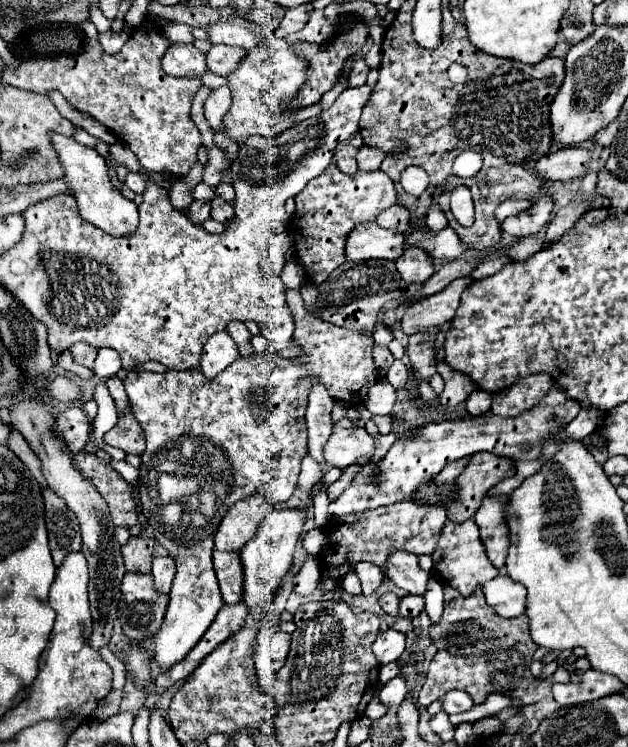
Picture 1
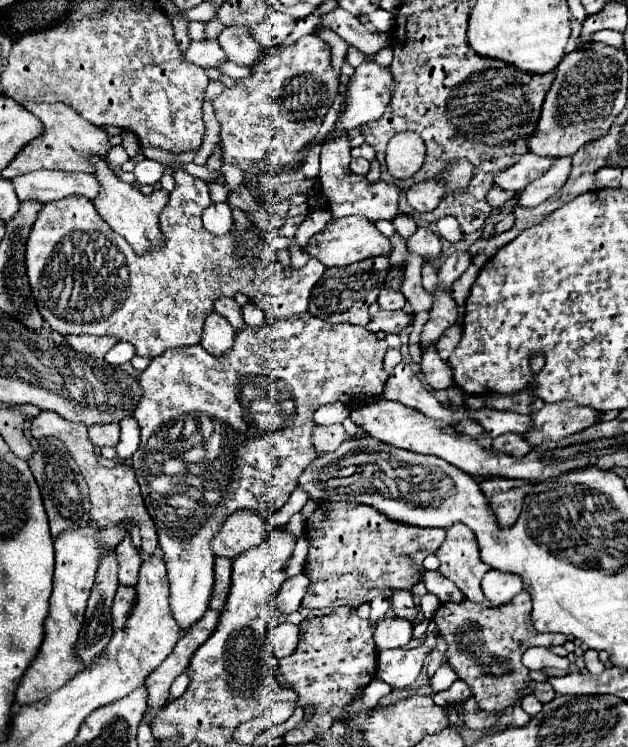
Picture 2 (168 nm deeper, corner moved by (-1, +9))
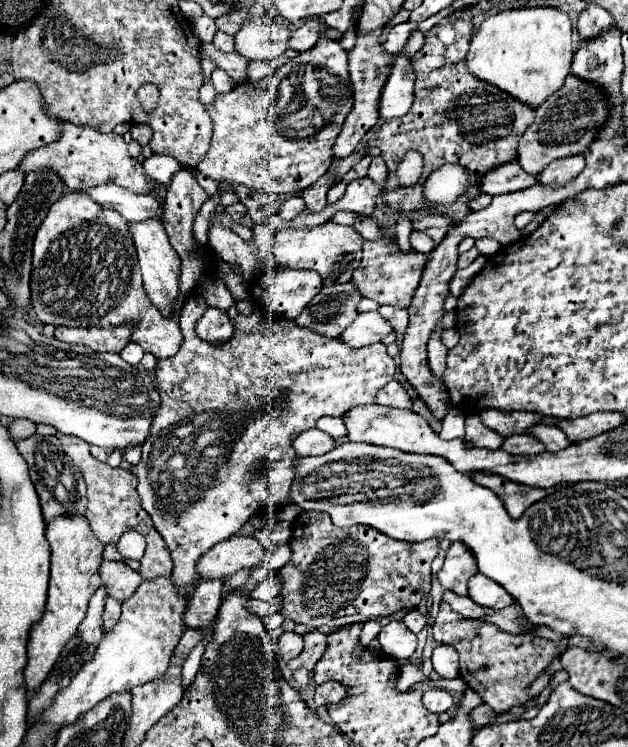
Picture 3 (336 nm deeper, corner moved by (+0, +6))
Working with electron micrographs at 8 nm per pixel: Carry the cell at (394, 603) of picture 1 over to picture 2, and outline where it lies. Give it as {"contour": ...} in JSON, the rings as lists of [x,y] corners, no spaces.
{"contour":[[[396,590],[394,596],[392,596],[392,610],[398,618],[404,618],[404,620],[414,620],[416,614],[418,614],[418,608],[414,604],[414,598],[408,590]]]}

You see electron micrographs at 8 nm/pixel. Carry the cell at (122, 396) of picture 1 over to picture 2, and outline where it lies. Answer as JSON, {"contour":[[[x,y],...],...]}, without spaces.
{"contour":[[[126,416],[120,420],[120,428],[122,428],[122,436],[116,446],[116,454],[118,454],[118,458],[126,460],[134,454],[134,450],[138,448],[138,442],[140,442],[138,422],[134,420],[134,416]]]}

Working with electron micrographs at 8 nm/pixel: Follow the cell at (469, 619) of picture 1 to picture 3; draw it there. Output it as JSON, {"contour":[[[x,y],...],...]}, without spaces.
{"contour":[[[441,605],[439,617],[435,625],[431,627],[433,637],[437,643],[453,645],[459,653],[459,665],[461,665],[461,679],[475,689],[487,705],[495,709],[495,713],[505,713],[513,705],[525,705],[531,701],[527,687],[549,667],[549,663],[567,647],[567,639],[563,639],[559,645],[535,637],[531,633],[527,635],[509,635],[499,631],[497,625],[477,621],[477,619],[465,619],[457,615],[449,605]]]}

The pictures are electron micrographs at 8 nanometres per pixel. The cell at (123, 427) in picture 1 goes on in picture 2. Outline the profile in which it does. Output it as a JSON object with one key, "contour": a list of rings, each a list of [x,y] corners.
{"contour":[[[106,424],[106,426],[90,426],[88,436],[94,446],[116,446],[120,440],[120,426],[118,424]]]}

